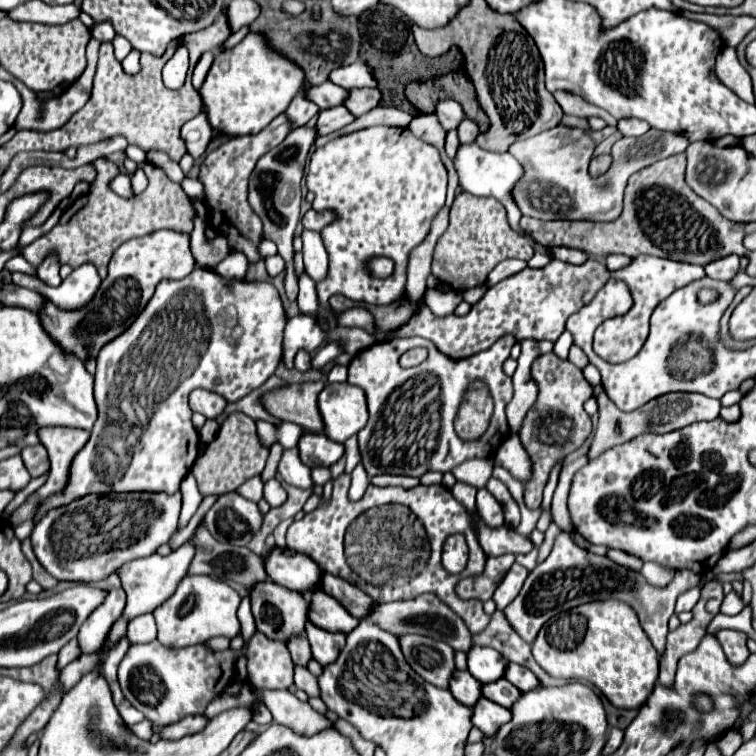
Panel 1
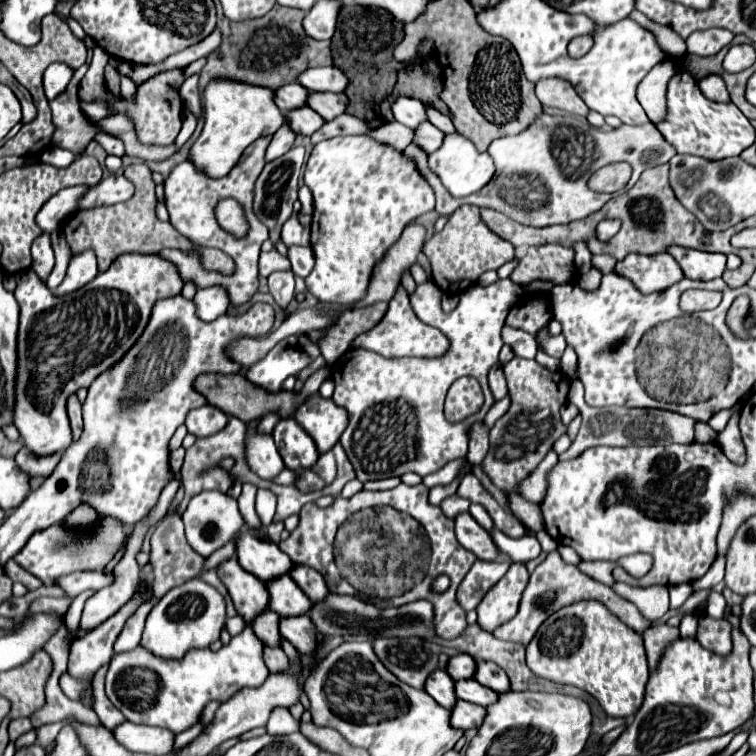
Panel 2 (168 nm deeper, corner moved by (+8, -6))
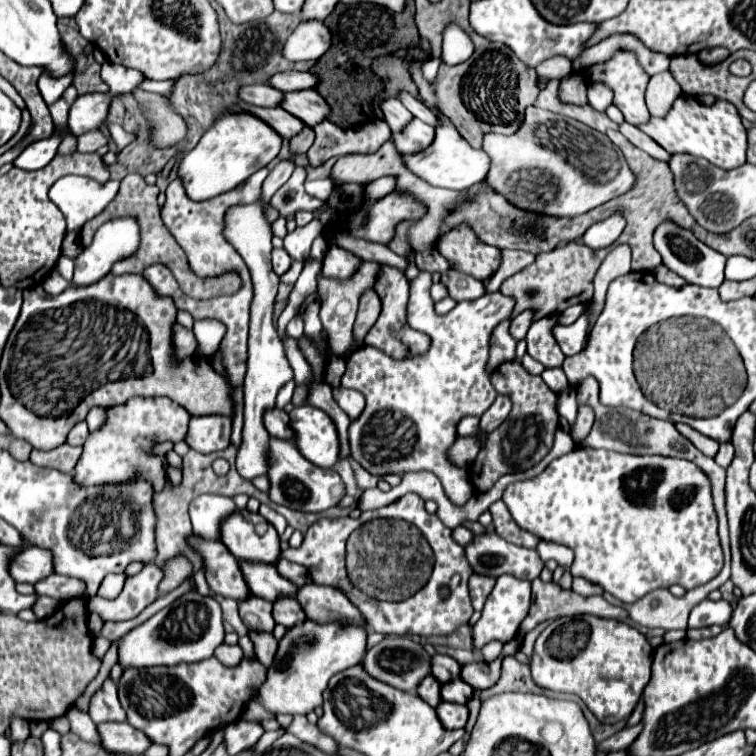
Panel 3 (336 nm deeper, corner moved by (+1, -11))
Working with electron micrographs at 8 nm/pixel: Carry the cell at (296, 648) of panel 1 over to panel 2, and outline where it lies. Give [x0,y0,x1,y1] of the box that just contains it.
[253,610,283,648]

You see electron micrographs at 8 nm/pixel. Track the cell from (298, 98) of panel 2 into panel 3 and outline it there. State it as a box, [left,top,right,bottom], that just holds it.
[238,85,282,107]

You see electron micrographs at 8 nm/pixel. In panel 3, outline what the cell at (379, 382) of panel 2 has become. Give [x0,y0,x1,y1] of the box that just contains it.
[342,271,514,507]

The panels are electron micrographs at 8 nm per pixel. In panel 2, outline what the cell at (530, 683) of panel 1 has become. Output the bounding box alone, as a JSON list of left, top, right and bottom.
[475,662,511,694]

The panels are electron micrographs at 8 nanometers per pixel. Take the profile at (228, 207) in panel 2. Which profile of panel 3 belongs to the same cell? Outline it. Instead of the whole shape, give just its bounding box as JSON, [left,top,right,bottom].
[224,161,294,479]

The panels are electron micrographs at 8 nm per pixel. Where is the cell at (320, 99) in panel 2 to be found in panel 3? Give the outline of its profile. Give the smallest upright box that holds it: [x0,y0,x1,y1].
[278,89,330,127]

